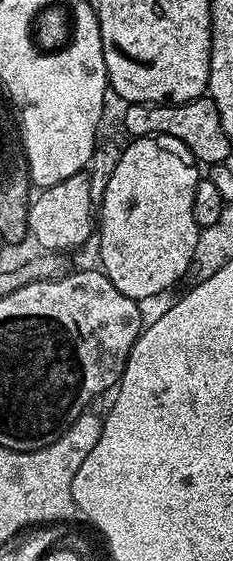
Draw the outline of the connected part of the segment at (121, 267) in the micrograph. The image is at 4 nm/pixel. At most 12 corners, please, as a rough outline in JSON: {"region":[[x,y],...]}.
{"region":[[171,136],[119,154],[101,271],[128,298],[173,289],[199,234],[194,156]]}

